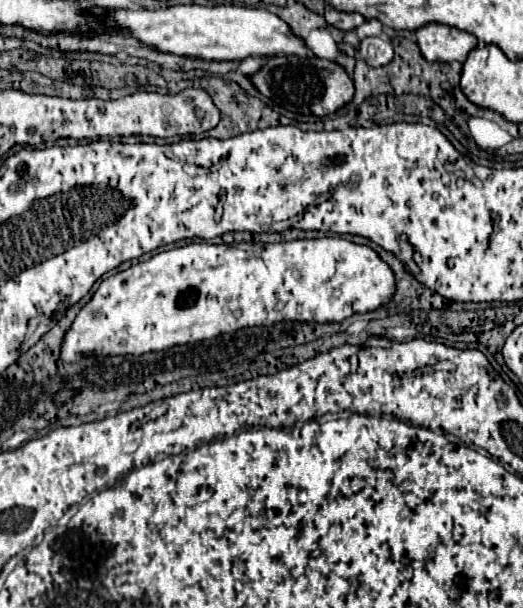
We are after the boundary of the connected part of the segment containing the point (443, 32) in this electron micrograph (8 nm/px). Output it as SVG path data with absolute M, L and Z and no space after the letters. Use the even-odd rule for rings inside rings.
M427 24L415 36L427 62L465 62L467 54L477 46L473 34L443 24Z

